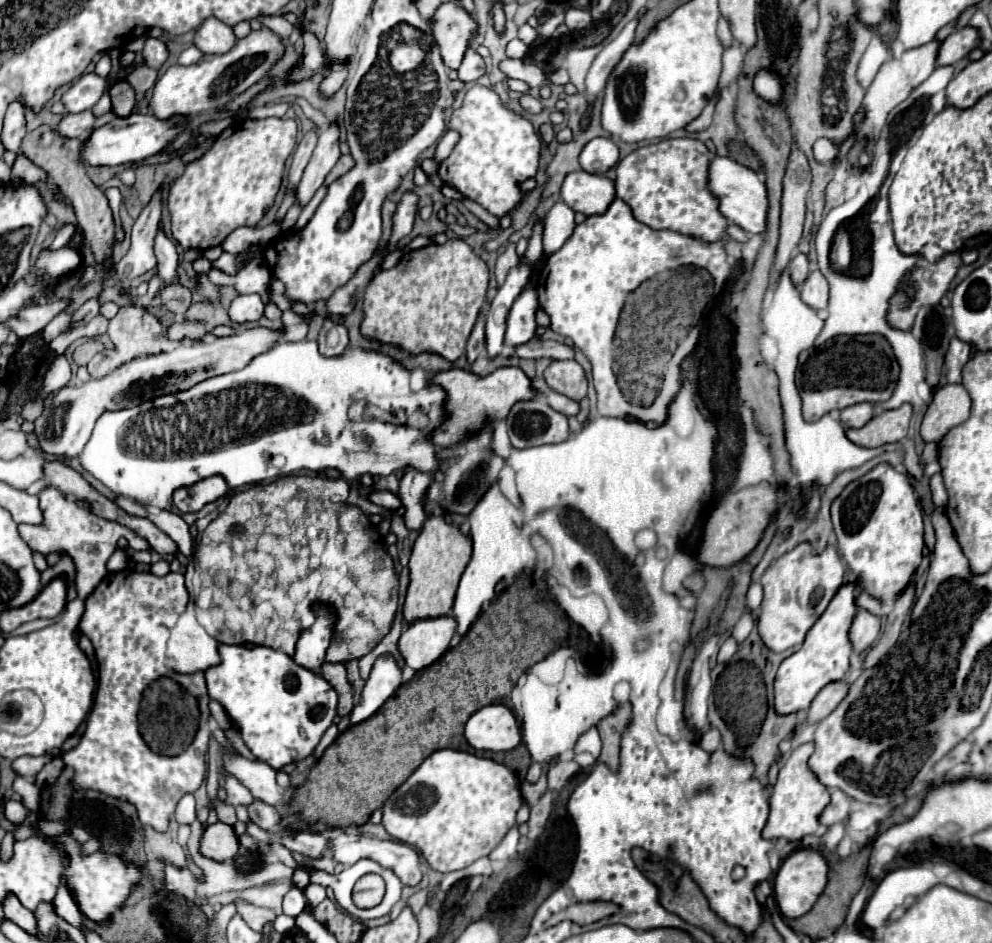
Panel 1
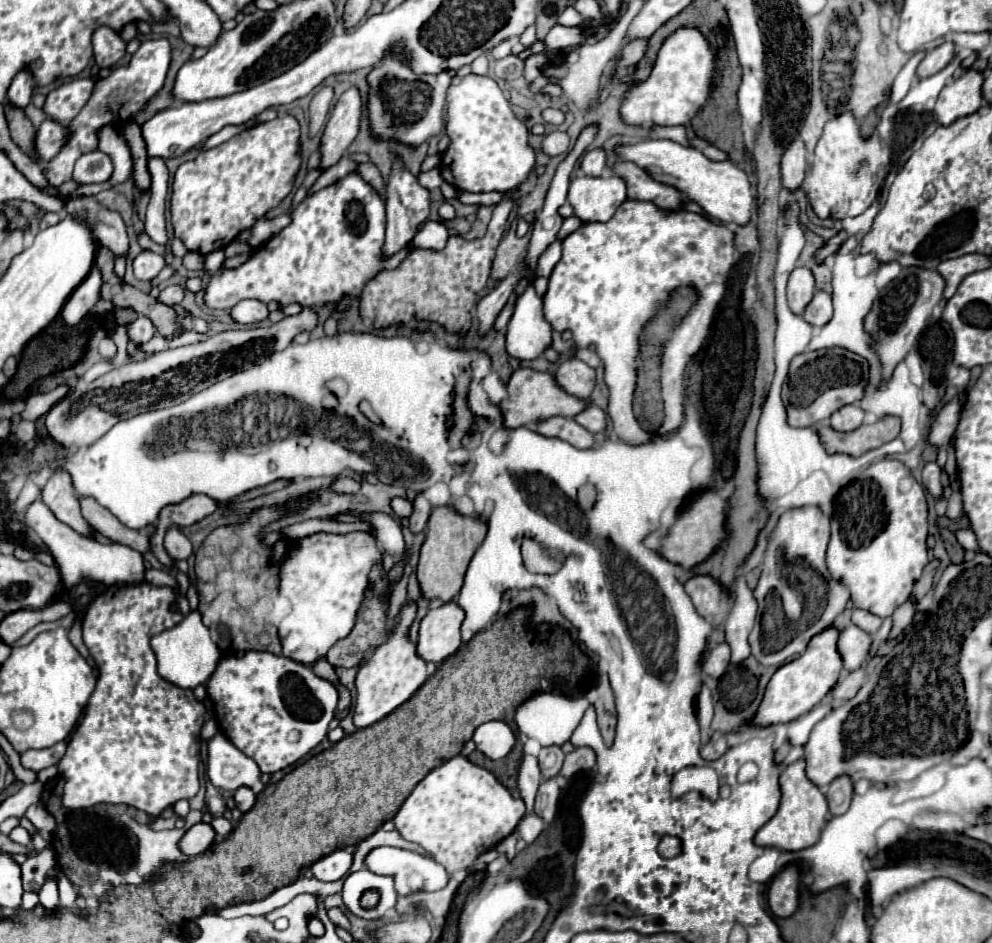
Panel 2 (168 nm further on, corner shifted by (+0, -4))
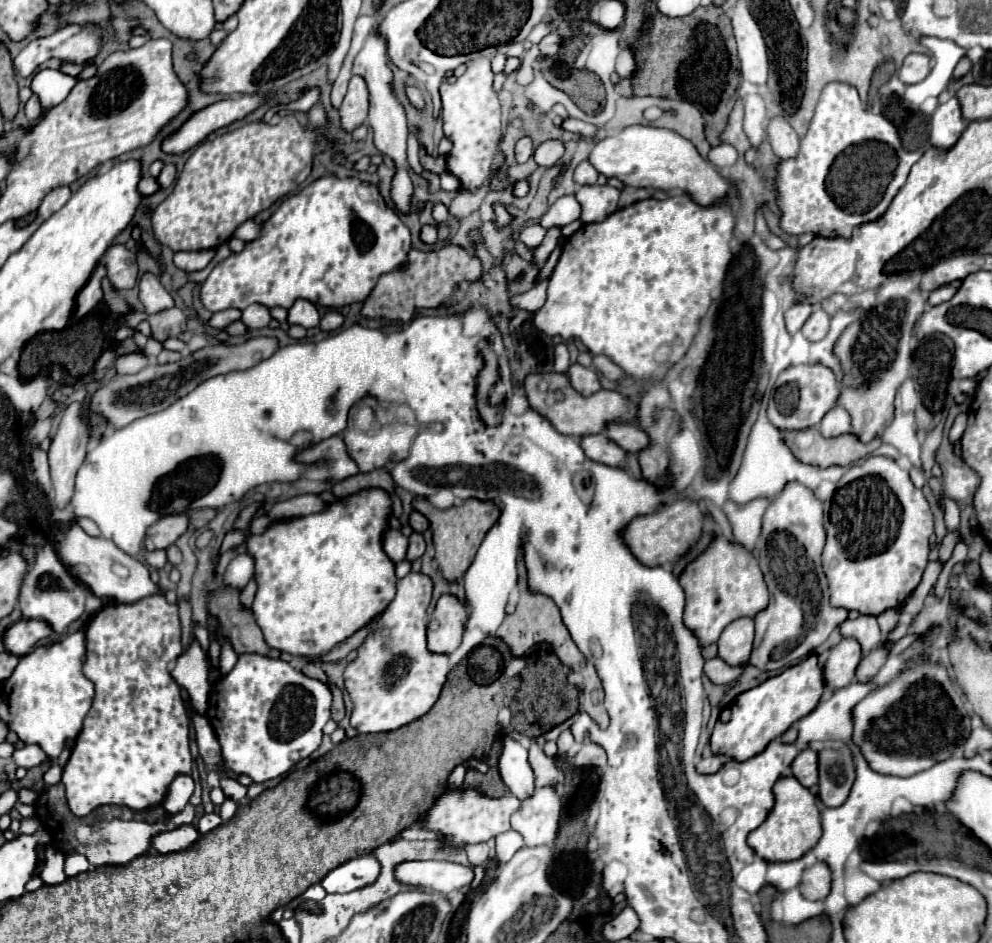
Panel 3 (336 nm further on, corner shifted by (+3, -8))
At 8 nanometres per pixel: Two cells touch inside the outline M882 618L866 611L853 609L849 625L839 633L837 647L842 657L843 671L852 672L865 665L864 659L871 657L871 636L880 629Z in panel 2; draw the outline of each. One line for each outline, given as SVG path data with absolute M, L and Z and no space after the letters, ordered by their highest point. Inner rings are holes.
M853 609L851 612L850 622L857 625L860 629L866 631L867 635L874 635L882 625L882 618L866 611L865 609Z
M851 623L839 633L837 647L844 672L852 672L865 665L864 659L868 654L871 657L871 643L871 635Z

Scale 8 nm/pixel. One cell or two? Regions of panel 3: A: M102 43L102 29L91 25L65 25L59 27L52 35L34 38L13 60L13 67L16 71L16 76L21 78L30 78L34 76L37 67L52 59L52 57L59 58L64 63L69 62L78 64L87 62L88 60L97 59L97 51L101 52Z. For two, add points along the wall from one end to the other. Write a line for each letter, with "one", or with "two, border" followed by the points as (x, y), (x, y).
A: one

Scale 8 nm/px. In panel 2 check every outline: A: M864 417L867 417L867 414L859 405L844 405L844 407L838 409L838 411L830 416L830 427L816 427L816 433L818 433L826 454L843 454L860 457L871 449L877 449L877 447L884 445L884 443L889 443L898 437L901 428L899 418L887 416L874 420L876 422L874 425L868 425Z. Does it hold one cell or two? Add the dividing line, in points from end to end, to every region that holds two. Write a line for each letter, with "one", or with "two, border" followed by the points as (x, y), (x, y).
A: two, border (865, 422), (849, 431), (838, 431), (830, 427)

